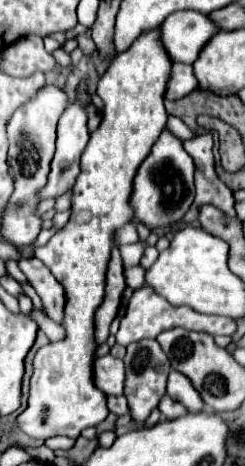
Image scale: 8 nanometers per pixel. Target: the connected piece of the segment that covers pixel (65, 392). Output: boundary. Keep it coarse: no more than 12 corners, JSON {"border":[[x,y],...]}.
{"border":[[159,27],[111,59],[71,219],[33,253],[67,291],[35,355],[33,439],[109,413],[93,315],[133,175],[167,123]]}

